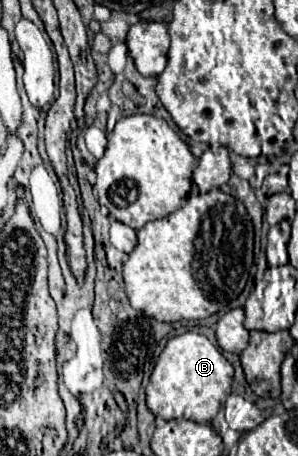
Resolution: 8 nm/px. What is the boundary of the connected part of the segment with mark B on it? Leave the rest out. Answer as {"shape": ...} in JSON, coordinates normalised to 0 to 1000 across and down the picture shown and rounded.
{"shape":[[[621,728],[581,737],[540,772],[493,842],[493,890],[547,921],[628,917],[688,930],[728,912],[748,882],[775,864],[775,838],[782,803],[735,772],[735,763],[715,759],[708,746],[681,732]]]}

